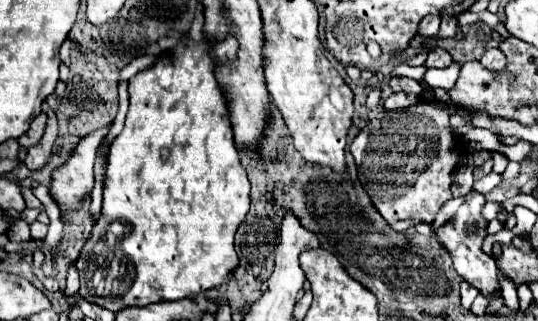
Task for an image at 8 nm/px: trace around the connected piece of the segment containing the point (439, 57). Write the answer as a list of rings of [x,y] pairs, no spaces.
[[[433,48],[429,52],[429,58],[427,58],[425,64],[427,64],[427,68],[447,68],[451,62],[453,62],[453,58],[451,58],[451,54],[447,50]]]

